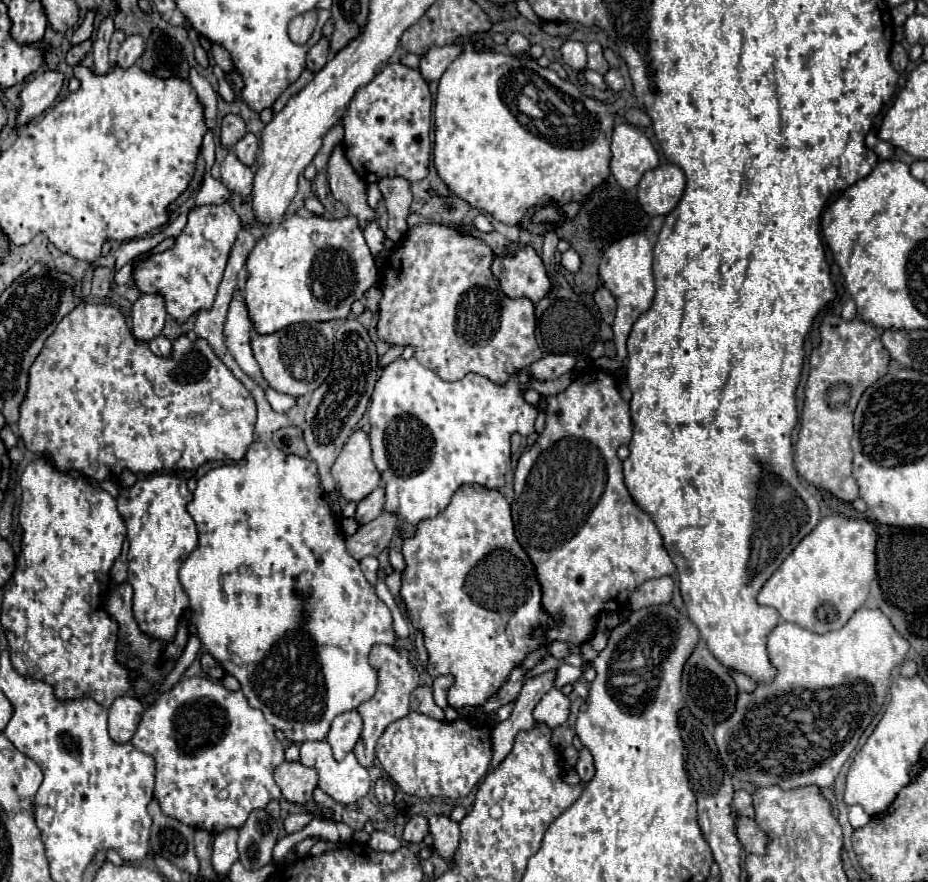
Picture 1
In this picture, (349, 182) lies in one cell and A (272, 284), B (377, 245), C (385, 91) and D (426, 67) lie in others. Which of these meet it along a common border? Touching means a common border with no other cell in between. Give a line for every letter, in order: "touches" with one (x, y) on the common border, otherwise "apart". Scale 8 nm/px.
A: touches (357, 219)
B: touches (367, 223)
C: touches (350, 163)
D: apart

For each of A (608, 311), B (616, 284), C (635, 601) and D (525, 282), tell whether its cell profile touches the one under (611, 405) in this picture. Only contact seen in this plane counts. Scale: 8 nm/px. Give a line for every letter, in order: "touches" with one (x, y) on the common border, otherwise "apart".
A: apart
B: touches (604, 370)
C: touches (645, 582)
D: apart

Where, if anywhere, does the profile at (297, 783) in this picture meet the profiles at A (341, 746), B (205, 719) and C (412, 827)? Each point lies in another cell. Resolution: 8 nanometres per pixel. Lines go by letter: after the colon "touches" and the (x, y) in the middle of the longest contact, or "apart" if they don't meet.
A: apart
B: touches (274, 779)
C: apart

